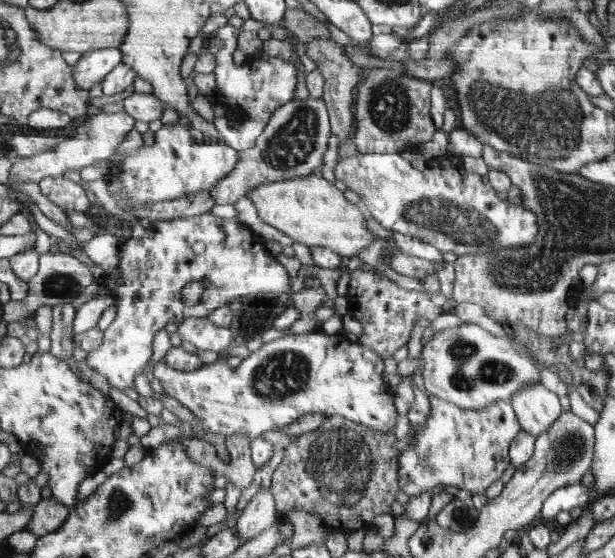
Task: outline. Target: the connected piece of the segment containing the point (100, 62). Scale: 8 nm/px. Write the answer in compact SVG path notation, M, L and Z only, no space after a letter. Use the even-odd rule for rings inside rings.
M103 48L84 53L74 66L76 82L84 90L90 90L94 84L103 82L122 62L123 56L121 48Z

